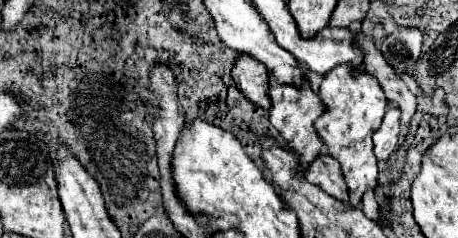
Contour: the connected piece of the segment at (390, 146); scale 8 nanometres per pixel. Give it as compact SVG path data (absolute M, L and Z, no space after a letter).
M390 106L382 120L382 126L374 132L374 154L378 160L388 160L388 156L396 150L400 136L400 112L398 106Z

